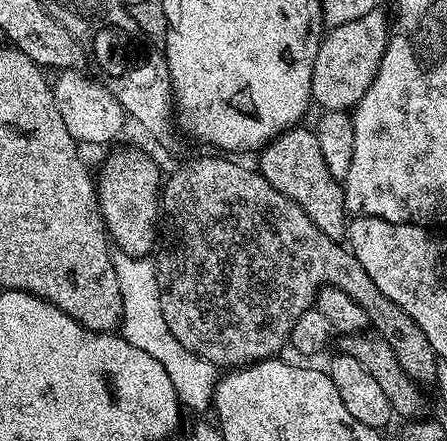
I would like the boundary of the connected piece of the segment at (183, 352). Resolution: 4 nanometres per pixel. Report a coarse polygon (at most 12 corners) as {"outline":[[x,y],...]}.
{"outline":[[113,253],[120,336],[163,363],[186,410],[219,380],[163,323],[156,264]]}

